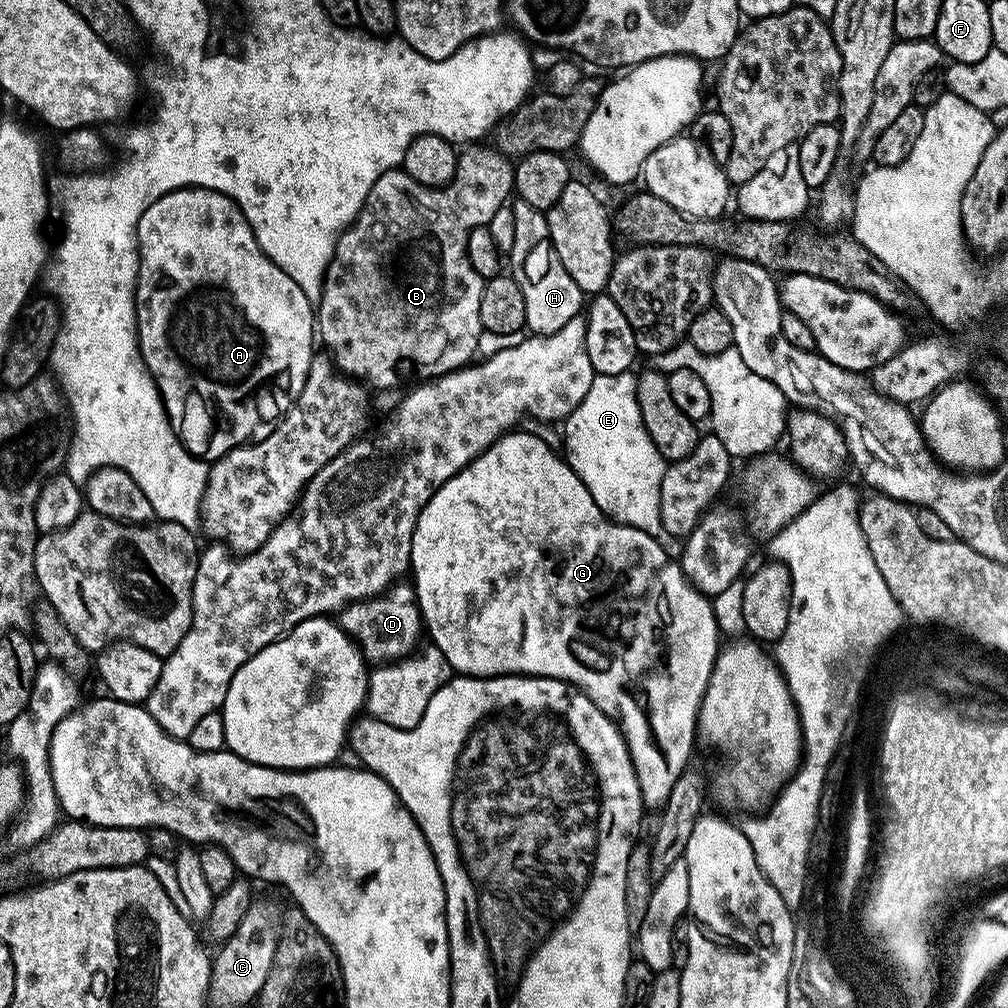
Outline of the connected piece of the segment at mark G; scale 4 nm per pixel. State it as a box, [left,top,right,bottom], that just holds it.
[410,430,722,810]

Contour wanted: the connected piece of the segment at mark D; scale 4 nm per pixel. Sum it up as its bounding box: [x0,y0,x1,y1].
[338,582,420,666]

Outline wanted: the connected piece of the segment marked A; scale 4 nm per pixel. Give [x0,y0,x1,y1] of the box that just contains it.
[136,188,318,462]

